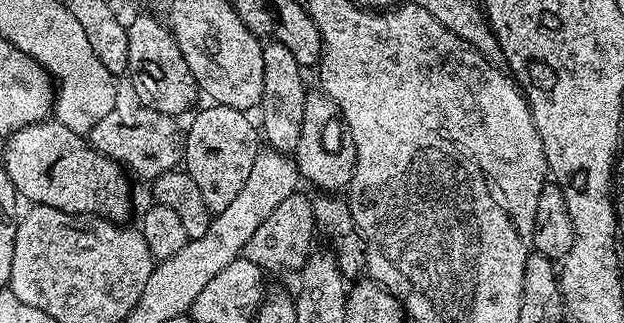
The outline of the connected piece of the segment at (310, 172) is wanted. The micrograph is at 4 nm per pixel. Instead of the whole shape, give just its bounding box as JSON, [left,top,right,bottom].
[293,91,355,191]

